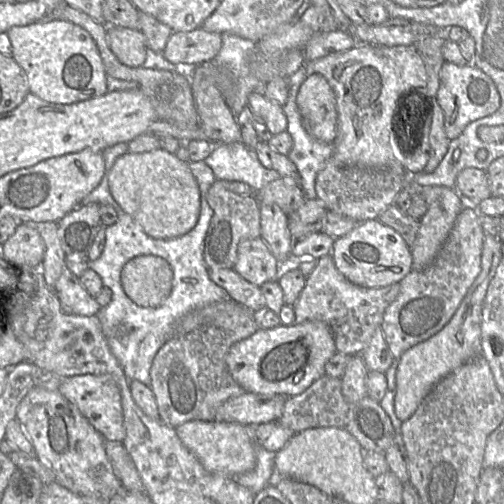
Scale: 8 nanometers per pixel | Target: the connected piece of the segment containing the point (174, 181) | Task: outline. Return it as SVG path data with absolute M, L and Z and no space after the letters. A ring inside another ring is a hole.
M163 148L118 157L109 174L109 189L115 202L156 239L171 239L188 233L197 224L201 193L189 163Z

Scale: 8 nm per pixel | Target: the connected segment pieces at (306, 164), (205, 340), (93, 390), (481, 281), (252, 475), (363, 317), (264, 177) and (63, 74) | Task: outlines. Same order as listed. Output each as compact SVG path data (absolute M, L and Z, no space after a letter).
M301 67L289 76L287 101L283 111L287 117L287 131L293 139L293 146L288 154L290 160L296 165L300 175L299 185L307 199L316 198L316 176L328 160L333 156L333 143L325 143L312 137L304 128L296 97L308 72Z
M232 299L199 309L205 320L190 332L175 334L168 339L157 352L150 370L151 388L157 400L160 419L173 428L189 420L215 420L217 409L223 403L246 392L230 374L226 356L235 343L248 338L258 330L255 312Z
M83 374L63 378L58 391L76 405L105 440L123 442L126 436L119 386L110 375Z
M484 235L480 272L452 318L439 332L405 351L398 360L394 409L401 421L413 415L442 378L465 362L480 356L482 309L488 285L501 260L501 247L502 242L496 235Z
M255 442L255 455L255 467L248 472L235 475L233 479L254 494L257 494L269 483L269 479L274 471L276 452L268 451Z
M331 254L317 259L313 271L306 277L306 283L297 301L292 305L294 323L321 321L326 323L334 336L336 352L346 355L360 355L377 329L380 329L385 309L396 299L400 284L386 287L366 288L351 283L336 268Z
M242 141L215 144L212 153L204 161L217 180L244 182L256 192L281 177L276 170L264 167L255 150Z
M43 19L7 31L12 58L27 75L29 93L56 104L72 104L107 93L106 72L90 34L62 19Z

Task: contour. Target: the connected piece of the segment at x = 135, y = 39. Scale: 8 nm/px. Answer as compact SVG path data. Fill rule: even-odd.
M107 26L106 34L111 52L127 67L140 67L147 54L146 38L140 29Z

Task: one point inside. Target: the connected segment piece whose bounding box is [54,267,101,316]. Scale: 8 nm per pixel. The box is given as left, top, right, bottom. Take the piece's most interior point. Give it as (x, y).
(73, 296)

